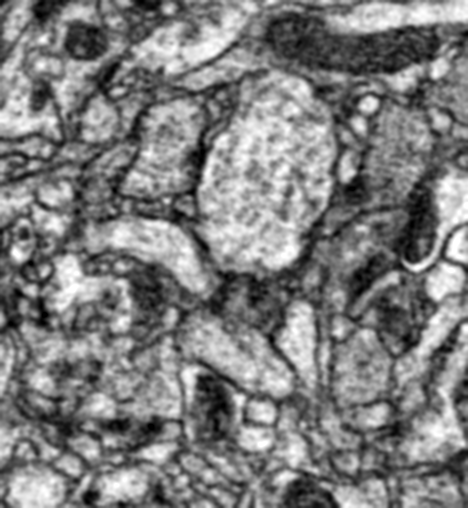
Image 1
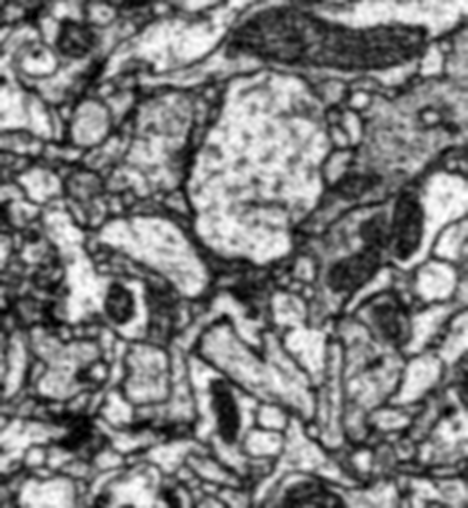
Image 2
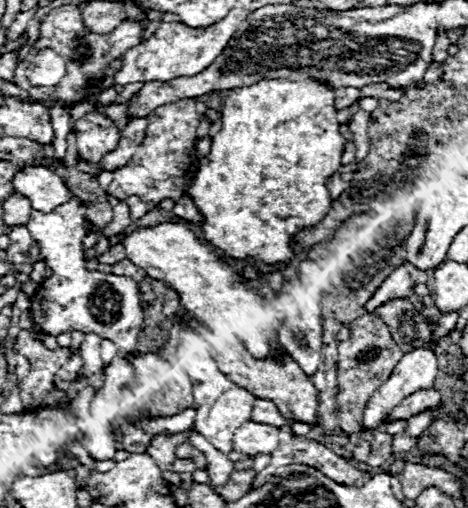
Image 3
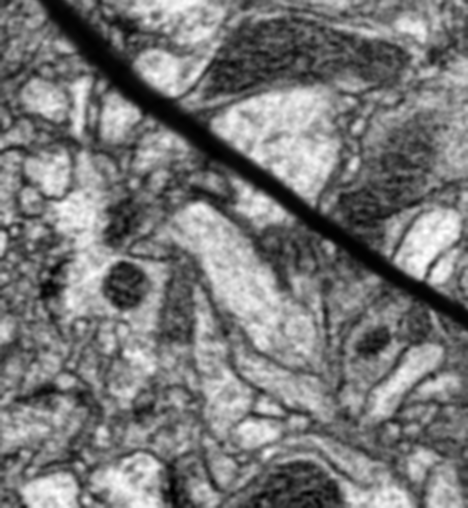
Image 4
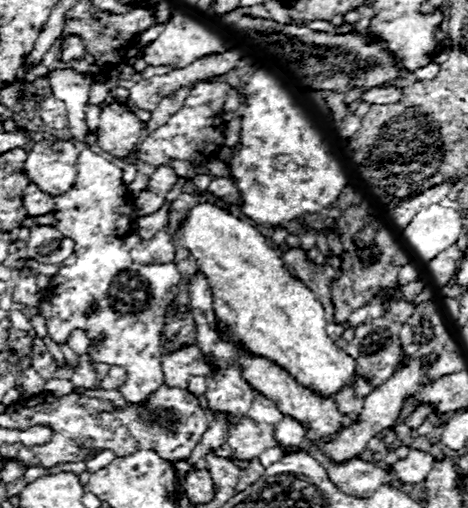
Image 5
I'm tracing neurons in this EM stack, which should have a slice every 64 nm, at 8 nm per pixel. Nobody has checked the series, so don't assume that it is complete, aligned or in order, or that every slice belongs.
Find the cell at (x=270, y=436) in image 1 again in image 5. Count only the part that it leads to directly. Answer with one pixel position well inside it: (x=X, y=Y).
(x=251, y=438)

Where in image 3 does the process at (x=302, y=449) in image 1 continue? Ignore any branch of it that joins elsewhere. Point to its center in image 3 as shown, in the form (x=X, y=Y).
(x=292, y=449)

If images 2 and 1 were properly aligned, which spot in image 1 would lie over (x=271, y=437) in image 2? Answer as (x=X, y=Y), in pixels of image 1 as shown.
(x=260, y=434)

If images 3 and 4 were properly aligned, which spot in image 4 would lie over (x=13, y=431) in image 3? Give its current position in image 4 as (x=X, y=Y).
(x=24, y=418)

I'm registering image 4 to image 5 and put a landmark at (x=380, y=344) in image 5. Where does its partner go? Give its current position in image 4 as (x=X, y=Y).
(x=377, y=342)

